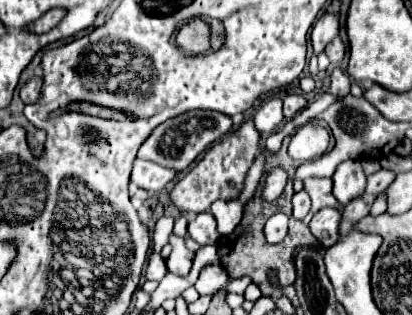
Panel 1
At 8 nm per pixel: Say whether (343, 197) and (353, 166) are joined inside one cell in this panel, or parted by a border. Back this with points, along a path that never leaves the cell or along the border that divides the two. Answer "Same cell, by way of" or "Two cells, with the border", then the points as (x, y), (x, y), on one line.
Same cell, by way of (340, 182)

